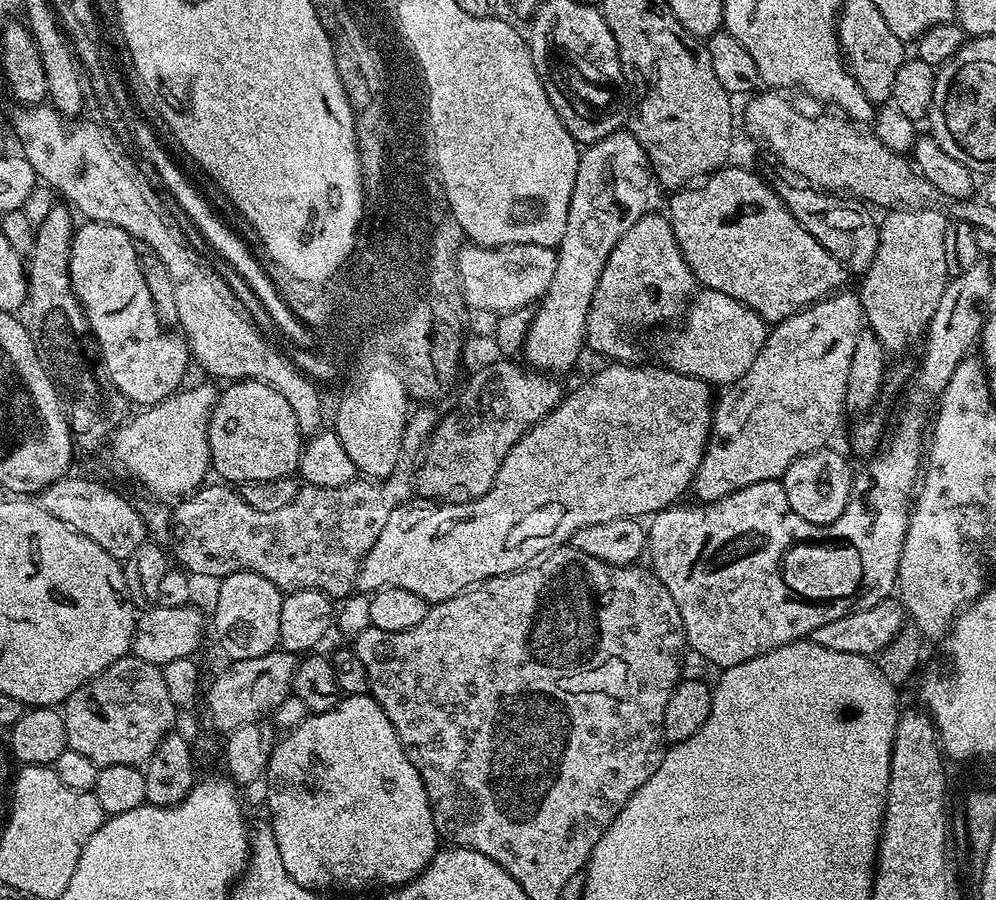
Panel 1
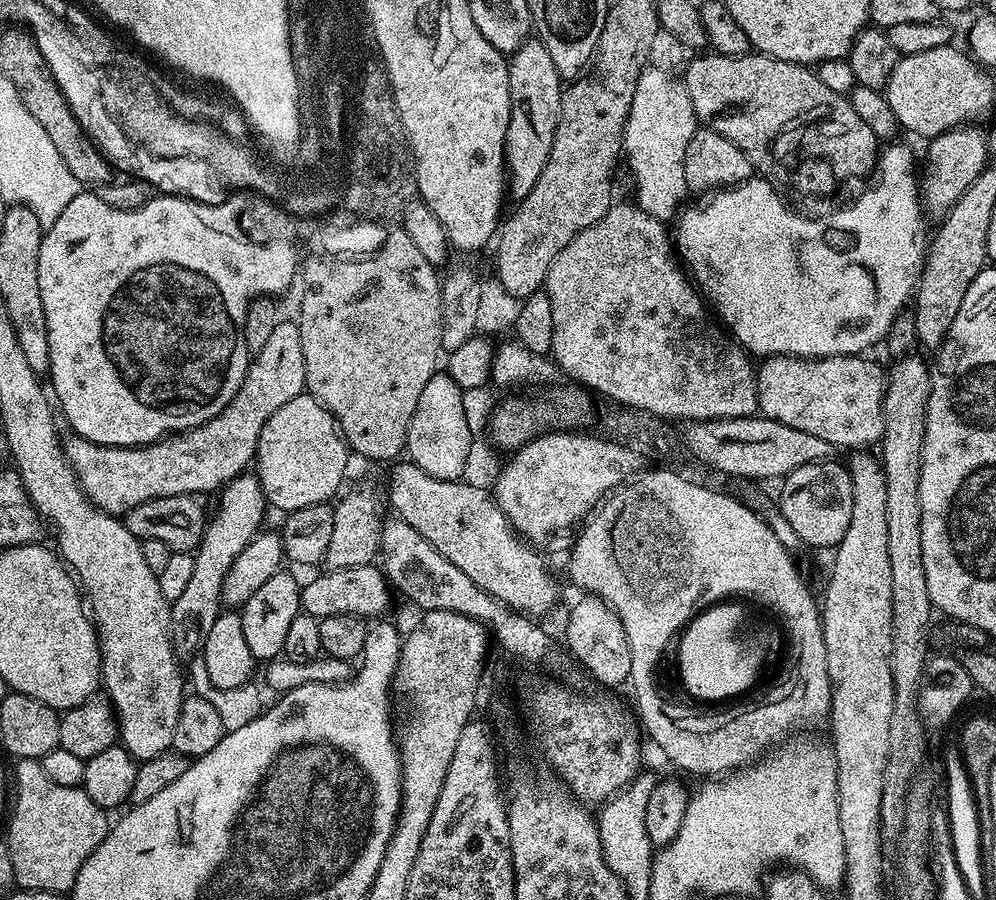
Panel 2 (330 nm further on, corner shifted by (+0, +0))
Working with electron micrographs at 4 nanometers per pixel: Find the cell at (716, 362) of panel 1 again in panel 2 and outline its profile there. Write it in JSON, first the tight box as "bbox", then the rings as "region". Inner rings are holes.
{"bbox":[756,356,886,450],"region":[[[770,356],[756,372],[759,415],[806,430],[830,442],[833,449],[864,450],[884,438],[884,385],[886,372],[859,356]]]}

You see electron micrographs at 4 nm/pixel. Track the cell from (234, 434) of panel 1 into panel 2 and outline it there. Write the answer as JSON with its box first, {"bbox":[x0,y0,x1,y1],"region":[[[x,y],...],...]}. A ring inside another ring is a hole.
{"bbox":[254,394,350,514],"region":[[[301,394],[290,398],[286,406],[278,406],[278,410],[270,414],[266,426],[262,426],[254,475],[260,479],[265,501],[287,514],[302,510],[302,506],[331,501],[341,491],[348,456],[350,449],[340,435],[336,419],[313,396]]]}

